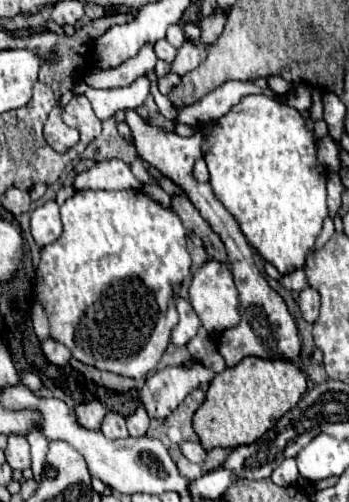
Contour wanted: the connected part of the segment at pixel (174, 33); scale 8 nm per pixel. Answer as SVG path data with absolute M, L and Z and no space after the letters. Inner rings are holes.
M171 25L169 29L167 29L167 37L165 37L173 47L181 47L183 45L183 41L185 41L185 37L183 37L183 31L177 27L177 25Z

